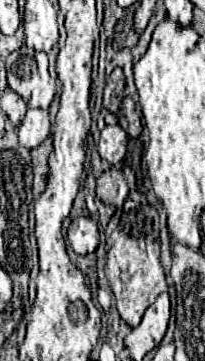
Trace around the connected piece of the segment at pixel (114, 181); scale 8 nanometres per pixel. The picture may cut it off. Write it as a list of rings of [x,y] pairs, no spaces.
[[[104,171],[96,179],[96,195],[104,205],[114,205],[120,209],[128,197],[128,185],[122,171]]]

